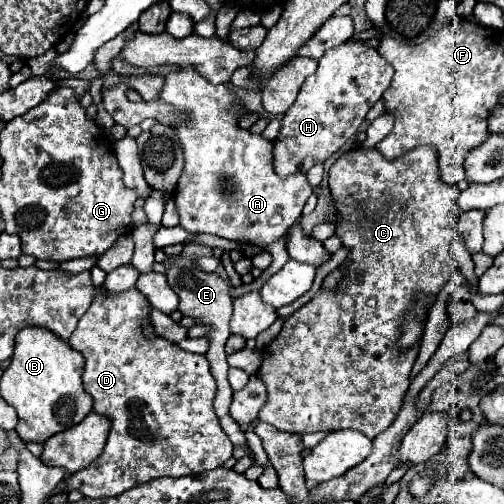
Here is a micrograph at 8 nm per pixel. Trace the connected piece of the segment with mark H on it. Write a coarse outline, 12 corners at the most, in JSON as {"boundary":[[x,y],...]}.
{"boundary":[[365,42],[325,52],[273,142],[277,176],[357,132],[393,68]]}

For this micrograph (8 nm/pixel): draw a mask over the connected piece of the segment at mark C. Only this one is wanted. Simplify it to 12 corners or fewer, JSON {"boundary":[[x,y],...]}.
{"boundary":[[437,152],[329,168],[335,288],[263,350],[259,420],[291,434],[395,420],[455,268]]}

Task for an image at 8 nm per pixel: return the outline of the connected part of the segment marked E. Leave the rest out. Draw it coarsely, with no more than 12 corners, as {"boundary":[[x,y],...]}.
{"boundary":[[175,256],[165,276],[179,312],[211,326],[207,340],[217,380],[215,414],[233,444],[247,446],[229,414],[229,282]]}

